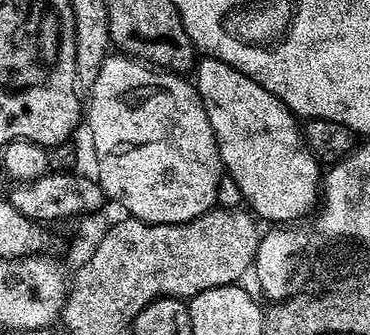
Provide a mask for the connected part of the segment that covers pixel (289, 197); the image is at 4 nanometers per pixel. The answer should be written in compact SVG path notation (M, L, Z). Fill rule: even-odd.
M201 58L195 64L195 75L194 86L206 109L206 117L210 117L210 129L214 129L216 134L223 170L234 181L238 181L238 189L242 189L244 203L250 208L253 216L261 220L269 219L272 225L288 225L291 224L291 219L300 219L312 206L315 208L322 191L322 167L304 143L302 127L297 116L284 106L281 99L262 89L258 81L226 65L226 61Z

